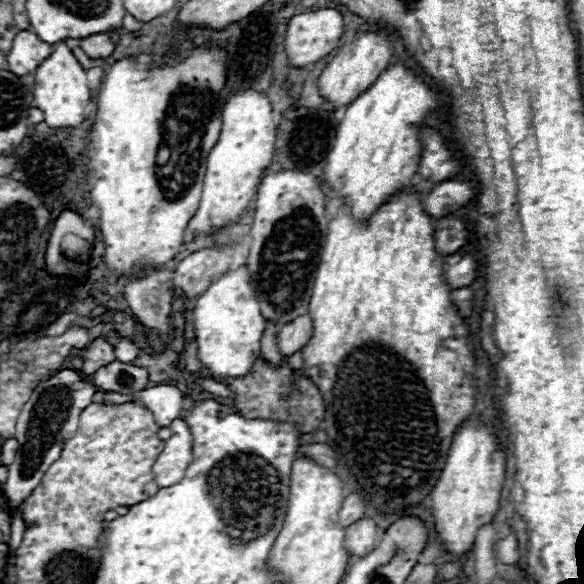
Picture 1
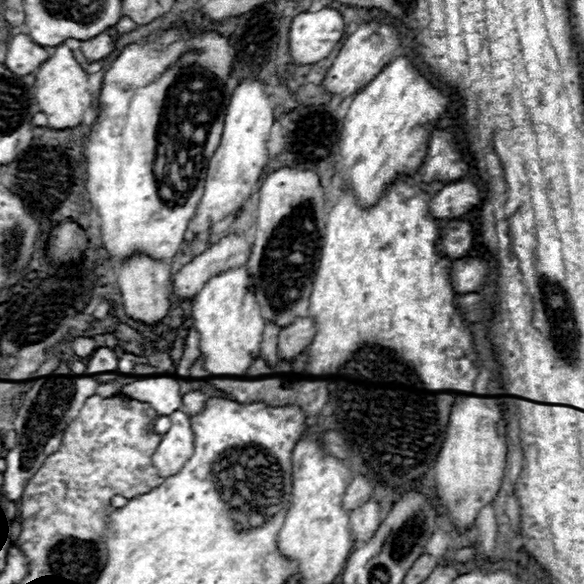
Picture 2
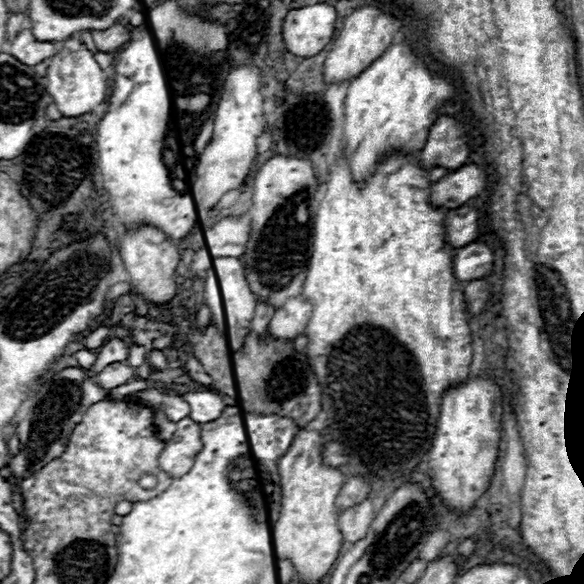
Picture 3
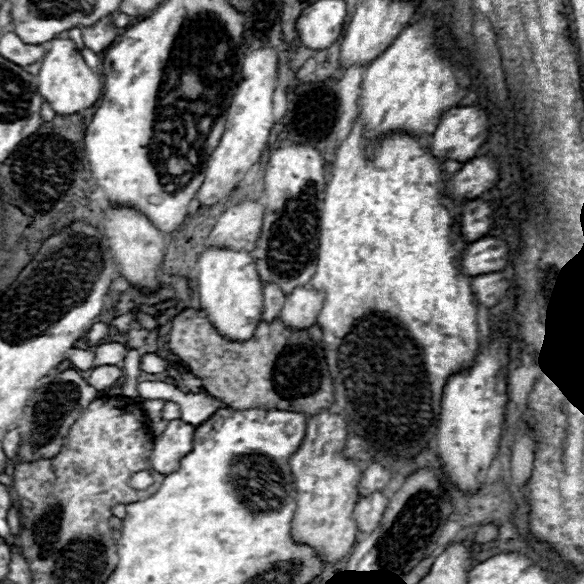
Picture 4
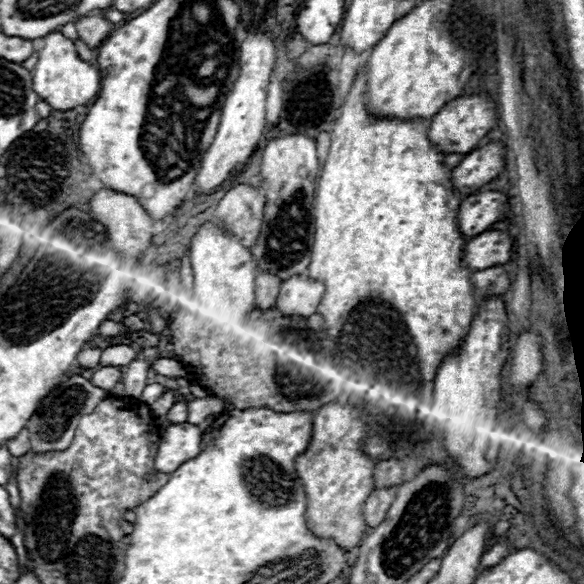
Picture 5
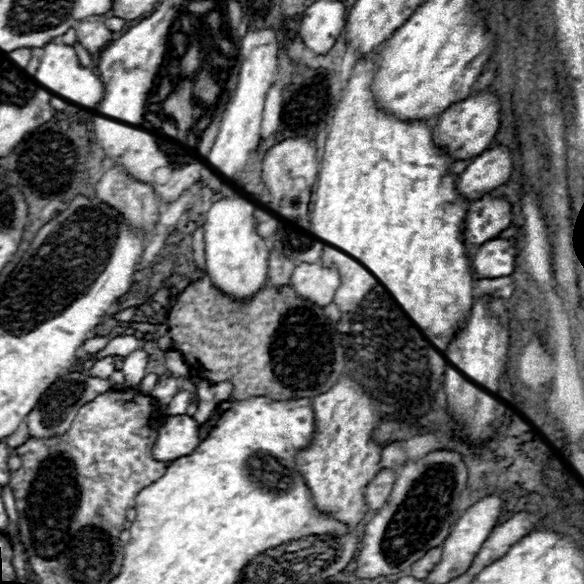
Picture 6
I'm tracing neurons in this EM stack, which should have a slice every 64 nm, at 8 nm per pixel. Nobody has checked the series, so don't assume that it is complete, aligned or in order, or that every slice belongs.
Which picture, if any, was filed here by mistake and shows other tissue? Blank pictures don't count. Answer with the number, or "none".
none

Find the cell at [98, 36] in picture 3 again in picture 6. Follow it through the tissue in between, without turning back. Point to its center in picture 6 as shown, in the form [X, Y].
[94, 35]

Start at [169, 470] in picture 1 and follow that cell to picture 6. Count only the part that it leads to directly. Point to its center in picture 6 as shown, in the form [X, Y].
[179, 436]

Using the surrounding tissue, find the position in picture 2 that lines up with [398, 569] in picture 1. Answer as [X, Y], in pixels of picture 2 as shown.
[398, 563]

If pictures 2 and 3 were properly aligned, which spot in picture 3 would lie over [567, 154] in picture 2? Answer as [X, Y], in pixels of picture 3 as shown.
[565, 147]

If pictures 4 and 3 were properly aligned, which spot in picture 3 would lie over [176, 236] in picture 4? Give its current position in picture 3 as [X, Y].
[185, 234]

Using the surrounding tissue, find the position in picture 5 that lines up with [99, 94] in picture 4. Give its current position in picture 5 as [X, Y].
[93, 92]

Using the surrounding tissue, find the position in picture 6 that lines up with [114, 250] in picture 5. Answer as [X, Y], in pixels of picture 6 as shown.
[126, 243]

